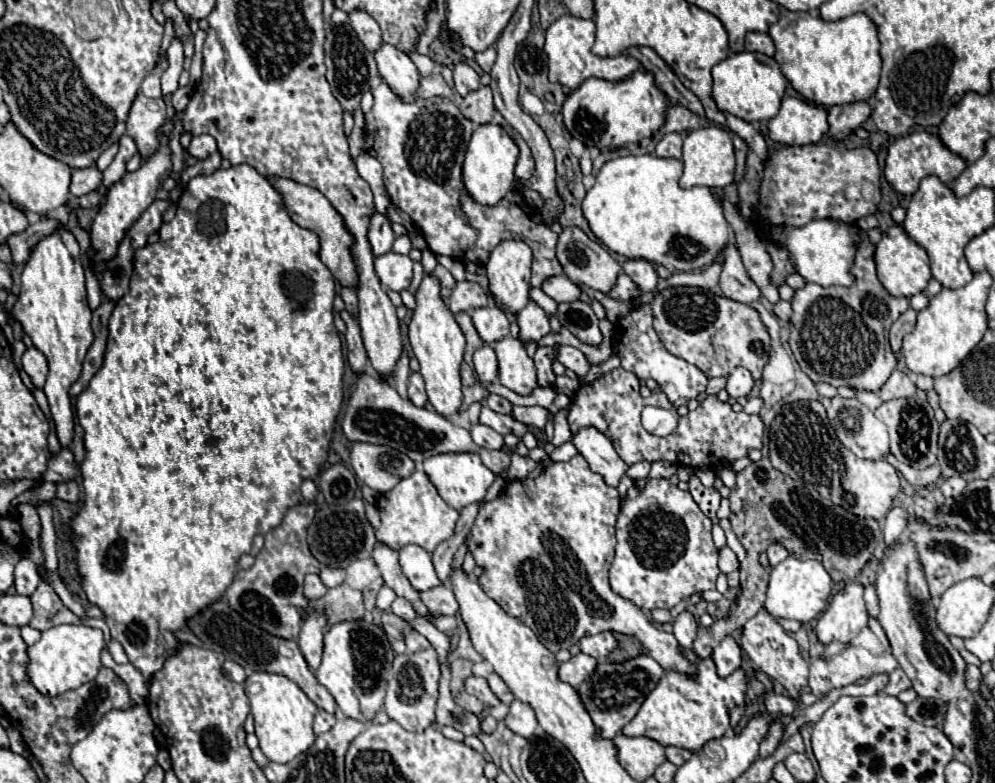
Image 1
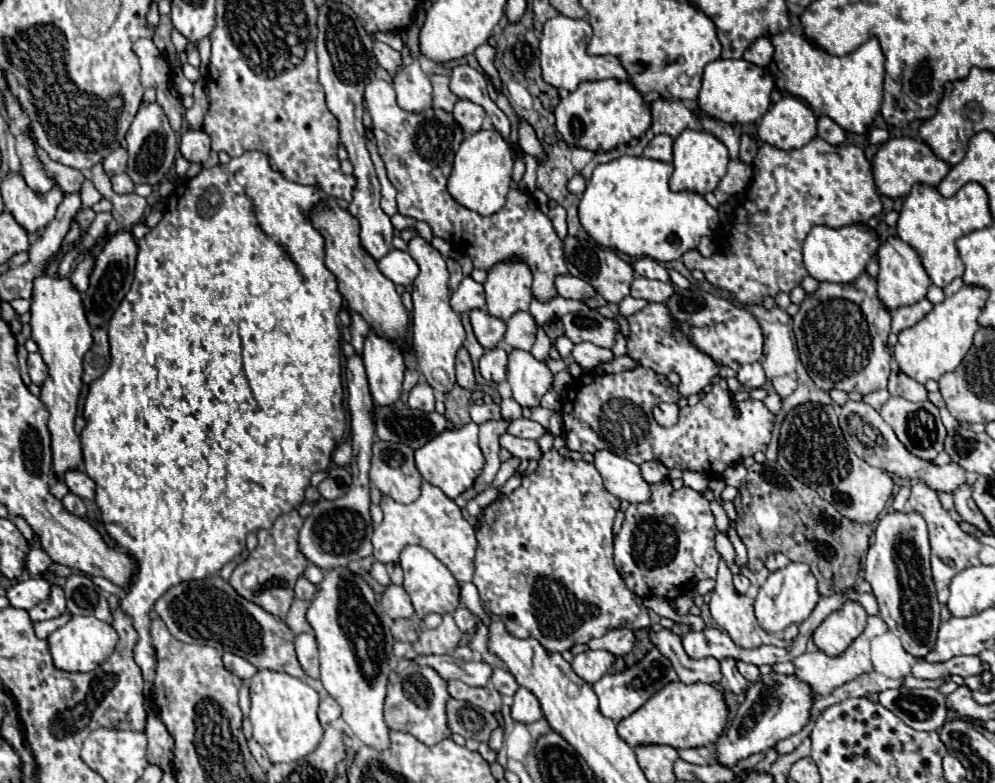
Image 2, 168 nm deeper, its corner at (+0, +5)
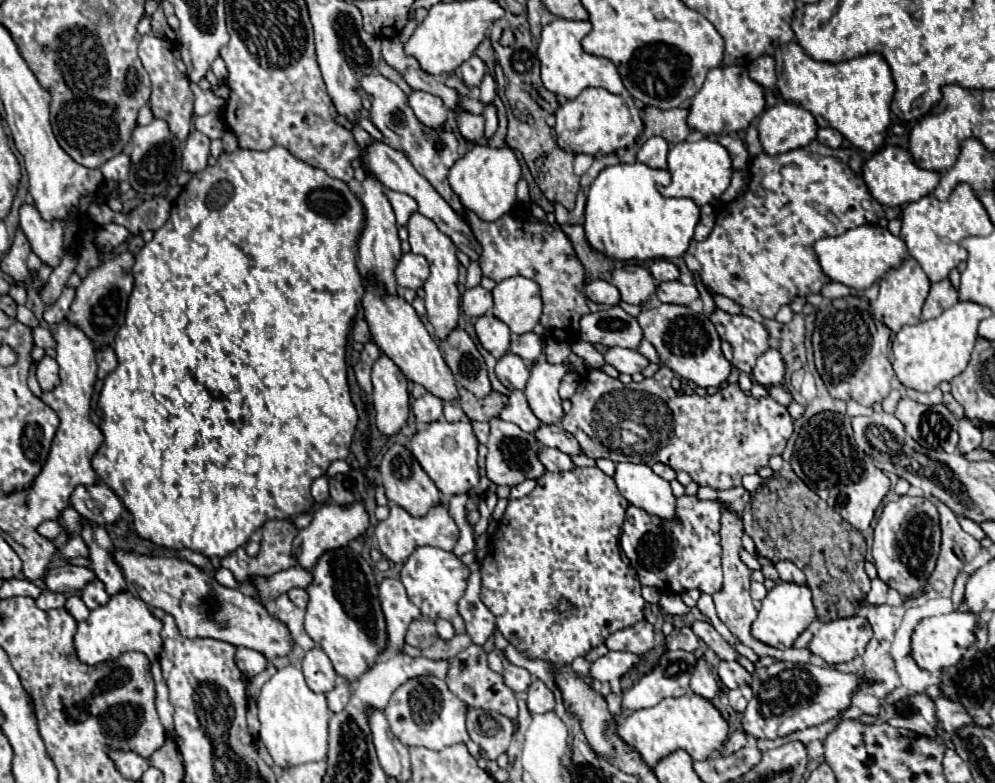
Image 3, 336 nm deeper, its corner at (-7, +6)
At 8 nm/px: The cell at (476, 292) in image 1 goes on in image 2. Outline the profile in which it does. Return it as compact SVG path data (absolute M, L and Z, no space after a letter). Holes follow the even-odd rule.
M465 277L459 289L451 295L451 307L455 313L469 313L471 309L485 309L485 291L483 285Z

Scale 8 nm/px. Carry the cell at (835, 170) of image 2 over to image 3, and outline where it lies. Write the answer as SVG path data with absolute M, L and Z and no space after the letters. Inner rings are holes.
M812 140L808 146L778 156L760 152L750 162L748 190L716 212L714 228L706 240L690 240L684 260L688 270L700 276L702 286L710 294L722 294L744 308L756 310L764 318L774 318L780 306L790 304L796 296L818 294L830 282L822 274L822 266L818 266L818 256L814 254L814 242L818 238L838 236L862 224L876 224L880 218L884 218L884 208L872 198L862 180L862 158L858 150L832 150ZM826 212L834 214L838 222L826 222Z

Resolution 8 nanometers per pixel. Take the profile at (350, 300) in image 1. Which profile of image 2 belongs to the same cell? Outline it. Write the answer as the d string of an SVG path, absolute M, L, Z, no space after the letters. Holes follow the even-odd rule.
M347 309L349 311L349 317L351 317L351 343L353 343L353 347L355 347L355 351L357 353L361 353L363 351L363 341L365 341L365 335L367 335L367 331L369 331L369 325L367 325L367 321L359 315L359 313L355 313L353 309Z

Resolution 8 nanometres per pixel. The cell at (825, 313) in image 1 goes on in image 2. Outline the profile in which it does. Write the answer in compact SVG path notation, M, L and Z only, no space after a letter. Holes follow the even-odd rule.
M863 271L861 277L855 279L853 283L827 283L827 281L819 283L817 291L805 297L801 311L797 313L797 317L793 317L793 333L801 353L801 363L805 365L815 385L823 391L835 387L841 391L859 391L861 395L887 387L889 363L891 363L891 351L887 345L889 325L891 325L891 313L883 307L883 303L879 303L877 279L871 277L867 271Z

